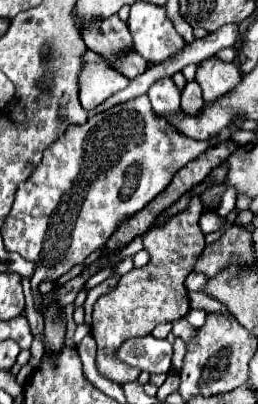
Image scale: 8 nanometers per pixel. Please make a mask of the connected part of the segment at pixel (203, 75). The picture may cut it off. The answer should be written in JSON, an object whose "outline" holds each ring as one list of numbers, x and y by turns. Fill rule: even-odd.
{"outline":[[209,58,201,62,195,80,203,88,205,104,213,104,225,98,225,94,229,94,229,90,233,90,239,84,241,72,235,64,227,64,217,58]]}

